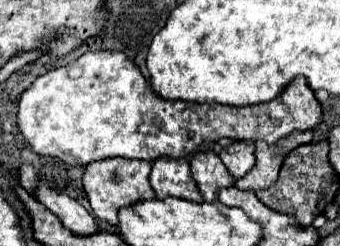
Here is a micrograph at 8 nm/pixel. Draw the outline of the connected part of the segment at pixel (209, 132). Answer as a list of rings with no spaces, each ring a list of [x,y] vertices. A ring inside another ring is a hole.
[[[87,51],[77,61],[61,65],[45,75],[37,77],[33,85],[21,95],[19,101],[19,129],[33,147],[35,153],[51,155],[67,165],[89,165],[99,159],[127,157],[155,161],[159,157],[187,157],[203,141],[217,141],[221,137],[229,139],[249,139],[267,141],[275,145],[281,137],[293,131],[313,129],[321,121],[321,105],[309,89],[305,77],[295,77],[277,99],[269,103],[257,103],[247,107],[229,107],[219,103],[189,103],[189,101],[167,101],[159,97],[145,81],[139,67],[127,59],[121,51]]]

